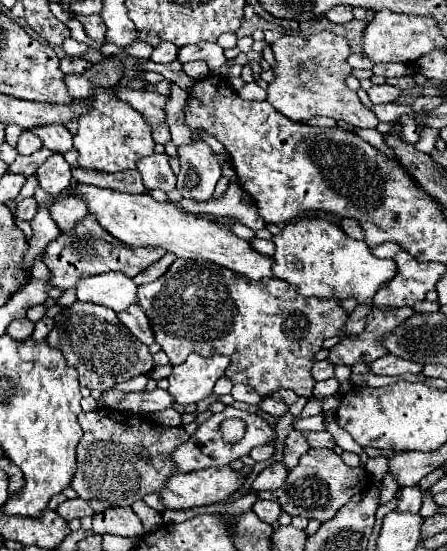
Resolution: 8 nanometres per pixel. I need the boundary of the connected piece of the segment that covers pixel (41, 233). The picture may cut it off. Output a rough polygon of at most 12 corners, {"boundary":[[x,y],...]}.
{"boundary":[[46,207],[30,221],[32,239],[22,267],[30,281],[34,261],[60,235]]}

